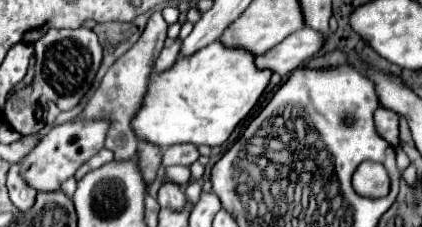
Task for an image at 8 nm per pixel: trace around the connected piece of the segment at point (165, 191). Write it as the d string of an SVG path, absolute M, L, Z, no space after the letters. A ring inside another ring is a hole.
M167 181L167 183L161 185L159 195L157 195L157 201L159 201L159 205L161 205L163 209L169 207L169 209L173 209L173 211L181 211L181 207L185 207L185 203L187 203L187 197L185 197L183 189L181 189L177 183Z

